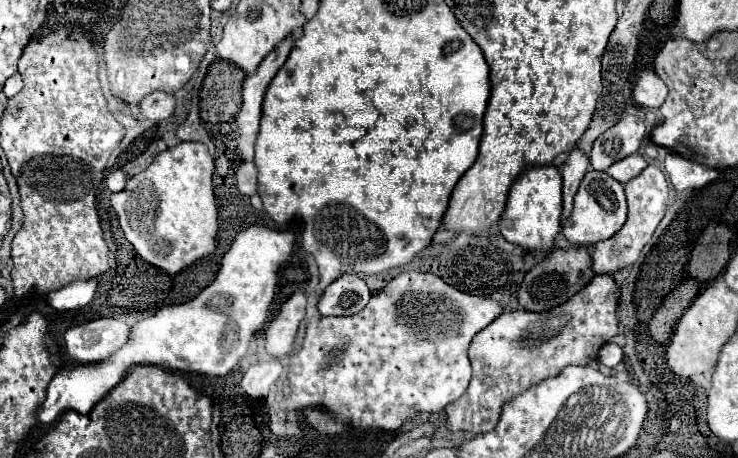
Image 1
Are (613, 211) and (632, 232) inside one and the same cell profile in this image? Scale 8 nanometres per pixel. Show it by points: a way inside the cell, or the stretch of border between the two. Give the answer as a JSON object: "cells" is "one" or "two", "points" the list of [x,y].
{"cells":"two","points":[[591,248],[599,243],[599,241],[609,239],[609,237],[612,237],[619,229],[624,227],[628,215],[624,184]]}

